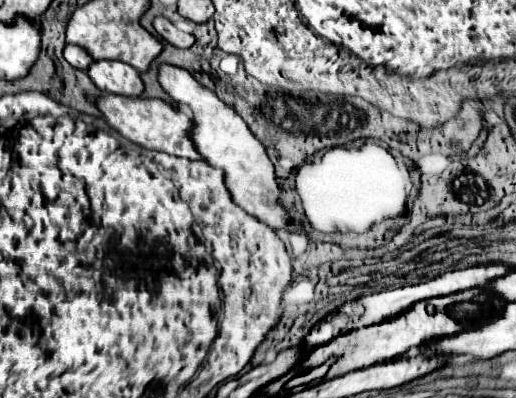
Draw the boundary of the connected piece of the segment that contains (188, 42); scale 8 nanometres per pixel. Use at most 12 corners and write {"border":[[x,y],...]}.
{"border":[[155,17],[153,27],[167,43],[189,49],[193,35],[179,31],[169,19]]}

